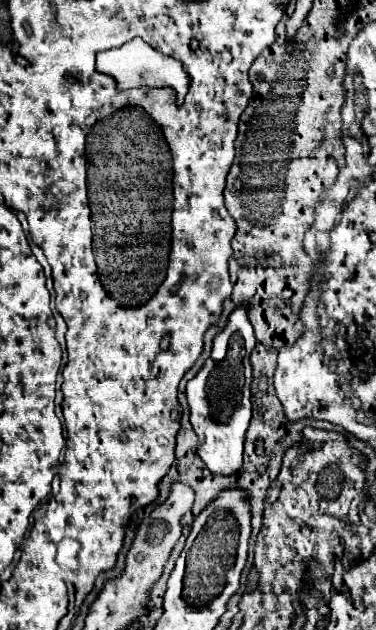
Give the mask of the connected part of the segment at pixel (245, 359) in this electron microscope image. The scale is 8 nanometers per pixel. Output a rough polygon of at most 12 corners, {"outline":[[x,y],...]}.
{"outline":[[242,304],[186,386],[198,454],[214,474],[242,468],[252,416]]}

